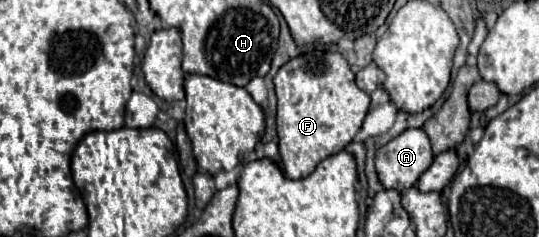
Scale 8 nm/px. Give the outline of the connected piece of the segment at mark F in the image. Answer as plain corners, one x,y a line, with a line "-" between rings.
341,53
299,55
281,67
273,81
283,169
289,179
303,179
323,159
337,155
353,141
369,111
369,95
355,85
355,75

